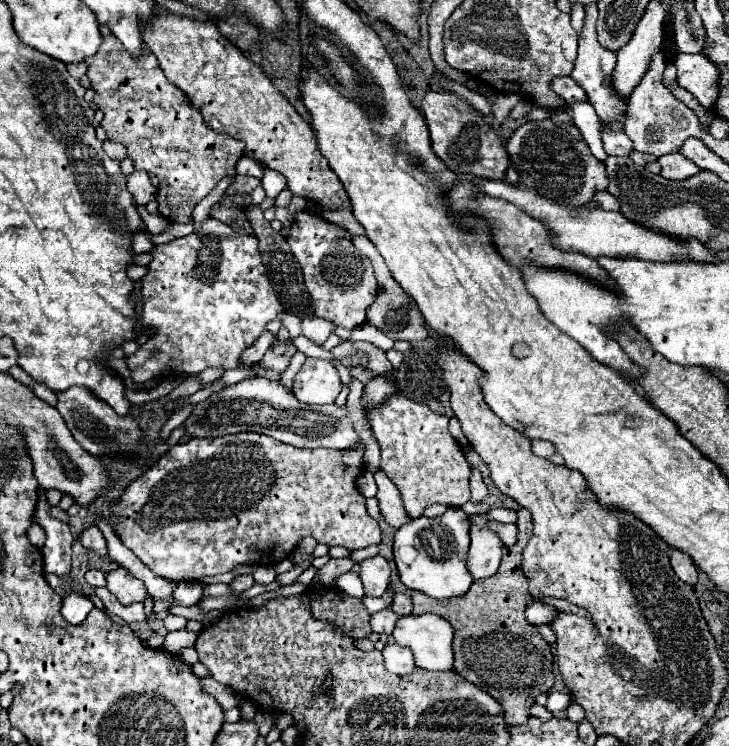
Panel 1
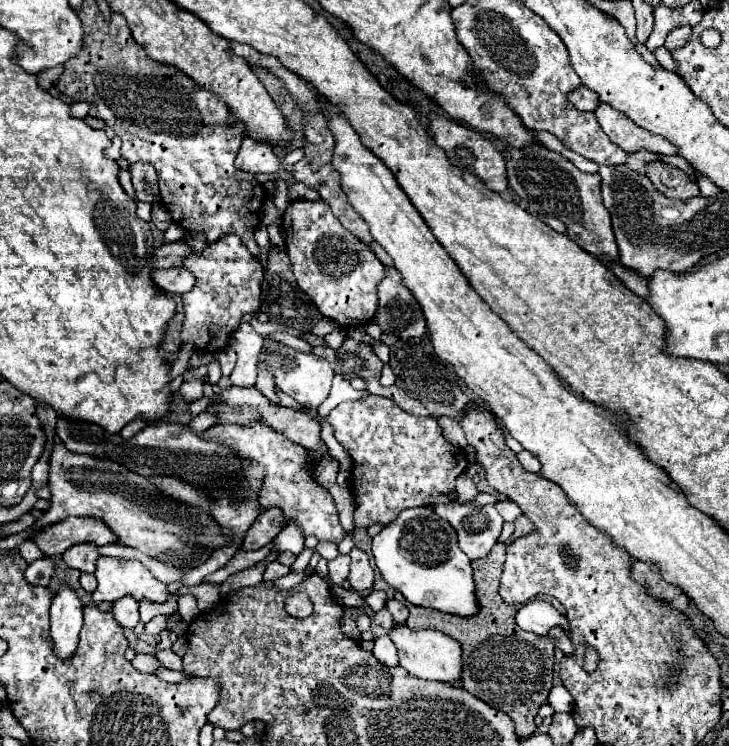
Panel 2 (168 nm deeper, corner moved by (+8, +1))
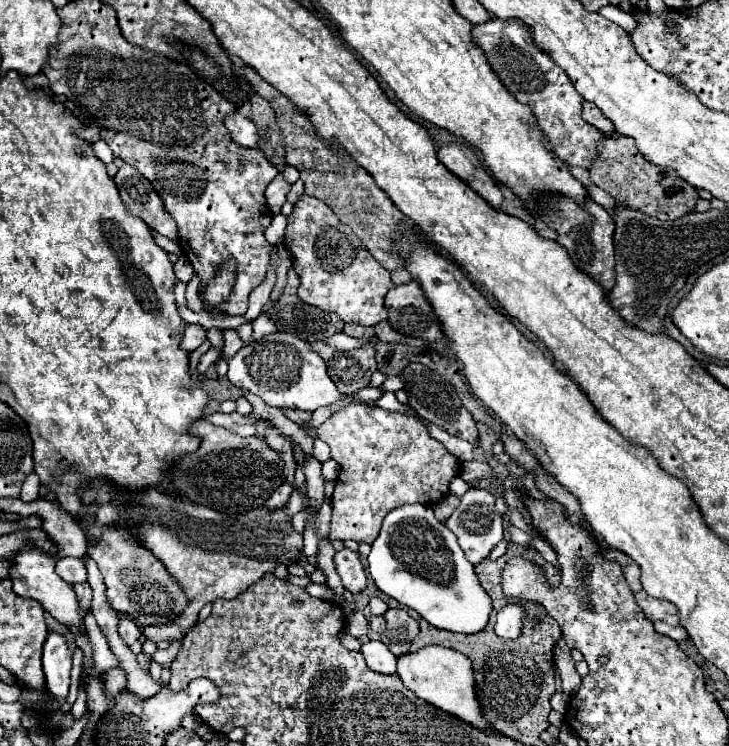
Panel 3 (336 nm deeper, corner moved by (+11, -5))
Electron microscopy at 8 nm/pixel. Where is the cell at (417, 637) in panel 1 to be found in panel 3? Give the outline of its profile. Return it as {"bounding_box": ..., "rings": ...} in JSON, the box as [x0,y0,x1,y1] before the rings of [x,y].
{"bounding_box":[398,645,490,729],"rings":[[[428,645],[416,653],[404,653],[398,657],[398,677],[420,699],[430,701],[438,709],[446,709],[446,713],[452,713],[460,717],[462,721],[468,721],[470,725],[490,729],[490,725],[484,723],[484,717],[480,713],[480,705],[478,705],[476,691],[474,691],[472,663],[468,661],[466,655],[452,651],[448,647]]]}

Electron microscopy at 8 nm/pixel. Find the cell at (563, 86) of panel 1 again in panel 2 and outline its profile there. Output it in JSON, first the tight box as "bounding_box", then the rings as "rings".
{"bounding_box":[569,87,599,111],"rings":[[[579,87],[569,95],[569,101],[579,109],[579,111],[595,111],[595,107],[599,105],[599,97],[587,89],[587,87]]]}

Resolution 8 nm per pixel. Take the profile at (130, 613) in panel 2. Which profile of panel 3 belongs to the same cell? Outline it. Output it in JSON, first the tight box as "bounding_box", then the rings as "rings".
{"bounding_box":[118,619,140,645],"rings":[[[120,619],[118,633],[120,633],[120,637],[122,637],[128,645],[132,645],[132,643],[138,641],[138,637],[140,637],[140,627],[138,627],[134,621],[130,621],[130,619]]]}

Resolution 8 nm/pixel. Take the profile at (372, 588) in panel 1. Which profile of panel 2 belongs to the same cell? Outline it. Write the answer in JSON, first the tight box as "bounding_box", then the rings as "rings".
{"bounding_box":[349,547,373,591],"rings":[[[353,547],[351,549],[351,553],[349,553],[349,557],[351,557],[351,571],[349,571],[349,583],[351,583],[351,587],[355,589],[355,591],[365,591],[365,589],[371,589],[371,585],[373,585],[373,567],[369,565],[369,557],[367,557],[367,553],[365,551],[361,551],[361,549],[357,549],[357,547]]]}

